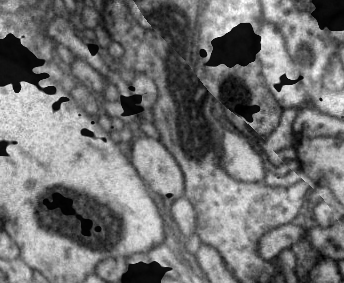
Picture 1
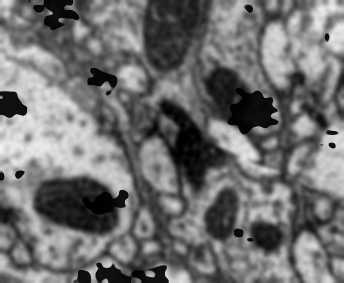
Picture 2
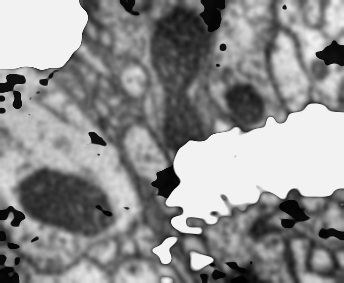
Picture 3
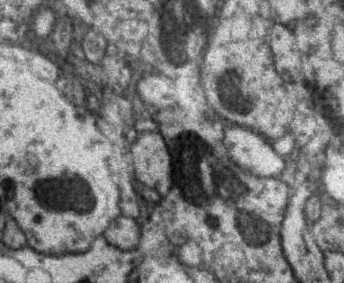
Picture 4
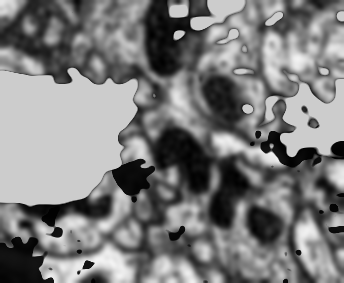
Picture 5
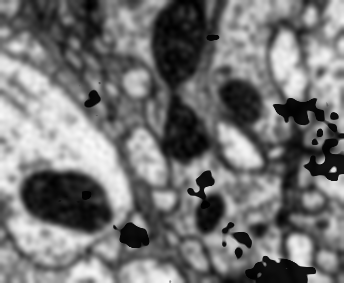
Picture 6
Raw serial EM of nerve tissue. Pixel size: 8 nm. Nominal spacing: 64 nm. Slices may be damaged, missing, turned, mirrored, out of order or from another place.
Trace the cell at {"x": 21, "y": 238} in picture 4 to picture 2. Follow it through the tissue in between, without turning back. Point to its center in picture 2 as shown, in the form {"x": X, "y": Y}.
{"x": 20, "y": 254}

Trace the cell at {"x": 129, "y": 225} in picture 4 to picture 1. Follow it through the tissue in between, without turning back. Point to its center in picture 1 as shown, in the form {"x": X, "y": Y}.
{"x": 114, "y": 270}

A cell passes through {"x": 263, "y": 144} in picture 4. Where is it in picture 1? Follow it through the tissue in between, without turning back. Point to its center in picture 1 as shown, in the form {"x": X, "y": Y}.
{"x": 239, "y": 160}

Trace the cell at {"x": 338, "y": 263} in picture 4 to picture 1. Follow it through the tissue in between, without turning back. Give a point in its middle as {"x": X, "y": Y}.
{"x": 325, "y": 276}

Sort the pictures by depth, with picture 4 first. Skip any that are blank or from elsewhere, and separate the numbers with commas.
4, 5, 2, 6, 3, 1

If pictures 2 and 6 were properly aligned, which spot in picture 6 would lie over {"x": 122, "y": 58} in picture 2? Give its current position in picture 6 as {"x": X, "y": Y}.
{"x": 132, "y": 64}

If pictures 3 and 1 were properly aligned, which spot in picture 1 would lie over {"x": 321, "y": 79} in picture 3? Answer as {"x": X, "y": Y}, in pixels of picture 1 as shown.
{"x": 308, "y": 65}

